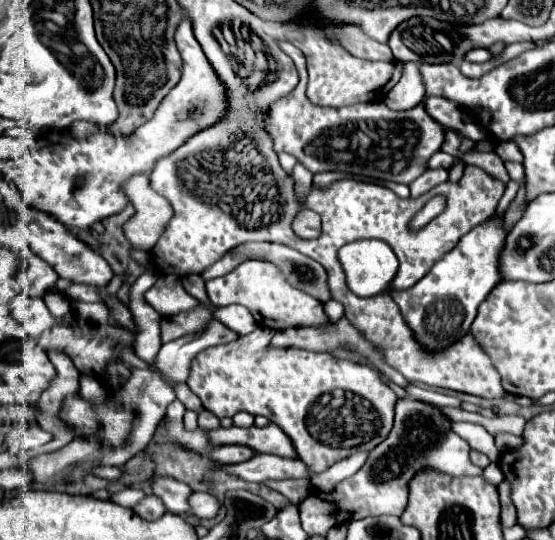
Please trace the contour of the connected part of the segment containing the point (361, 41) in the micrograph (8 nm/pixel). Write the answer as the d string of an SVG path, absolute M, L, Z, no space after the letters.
M335 27L331 29L341 45L353 53L353 57L367 59L367 61L393 61L391 49L383 43L371 41L359 27Z

